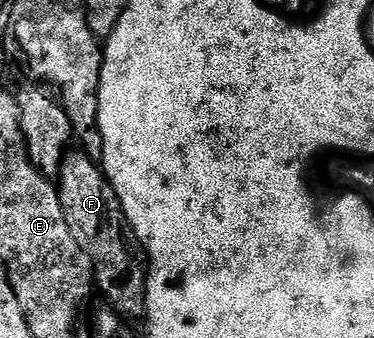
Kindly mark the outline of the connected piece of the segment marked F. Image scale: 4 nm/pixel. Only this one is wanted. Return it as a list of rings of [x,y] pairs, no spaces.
[[[83,149],[69,150],[60,163],[58,190],[66,225],[70,225],[74,241],[78,241],[90,257],[95,286],[108,298],[107,306],[129,320],[141,318],[146,309],[148,260],[138,237],[126,221],[118,193],[114,193],[110,181],[104,176],[103,166],[95,163]]]

